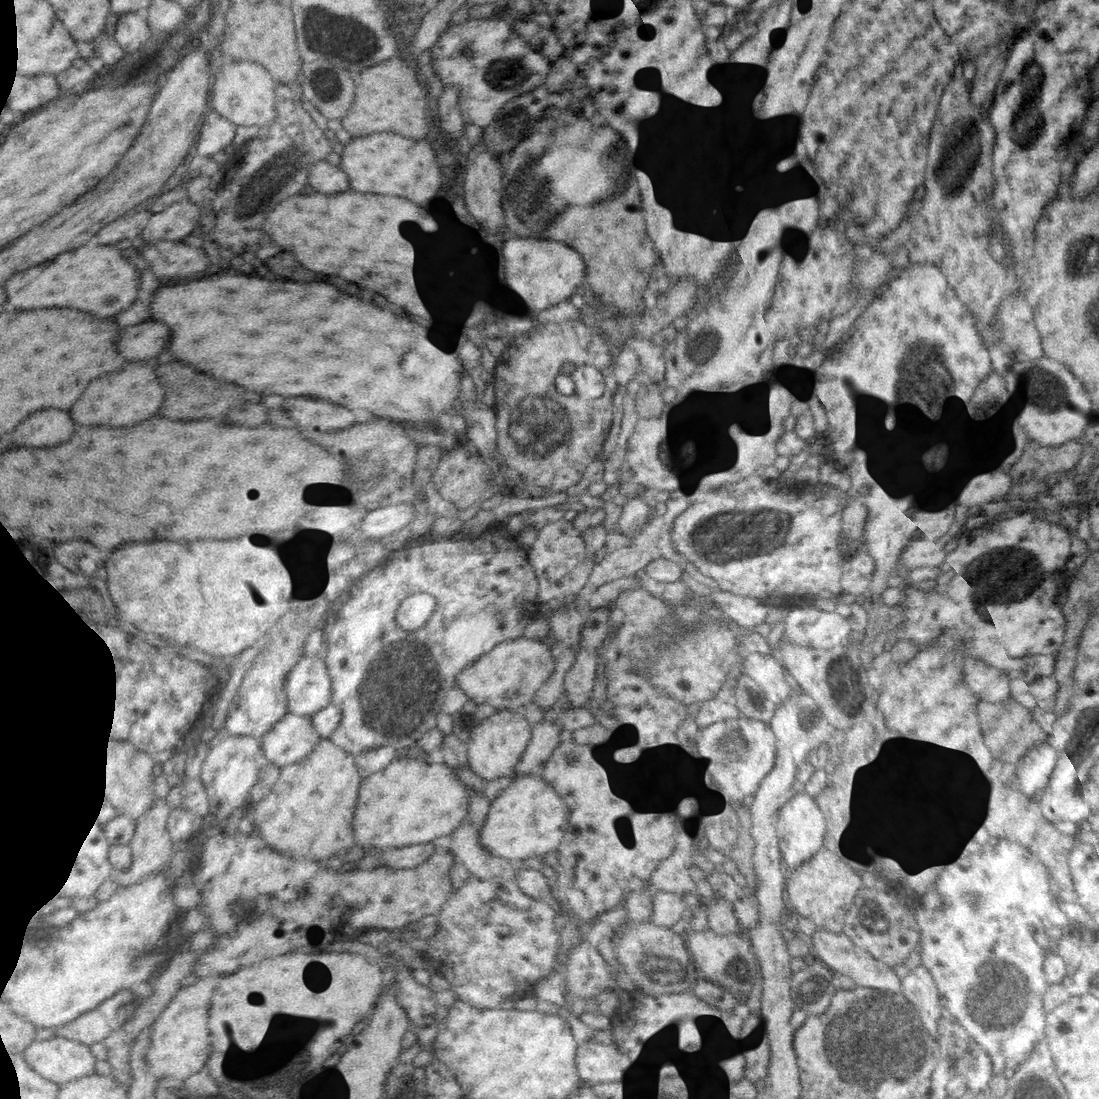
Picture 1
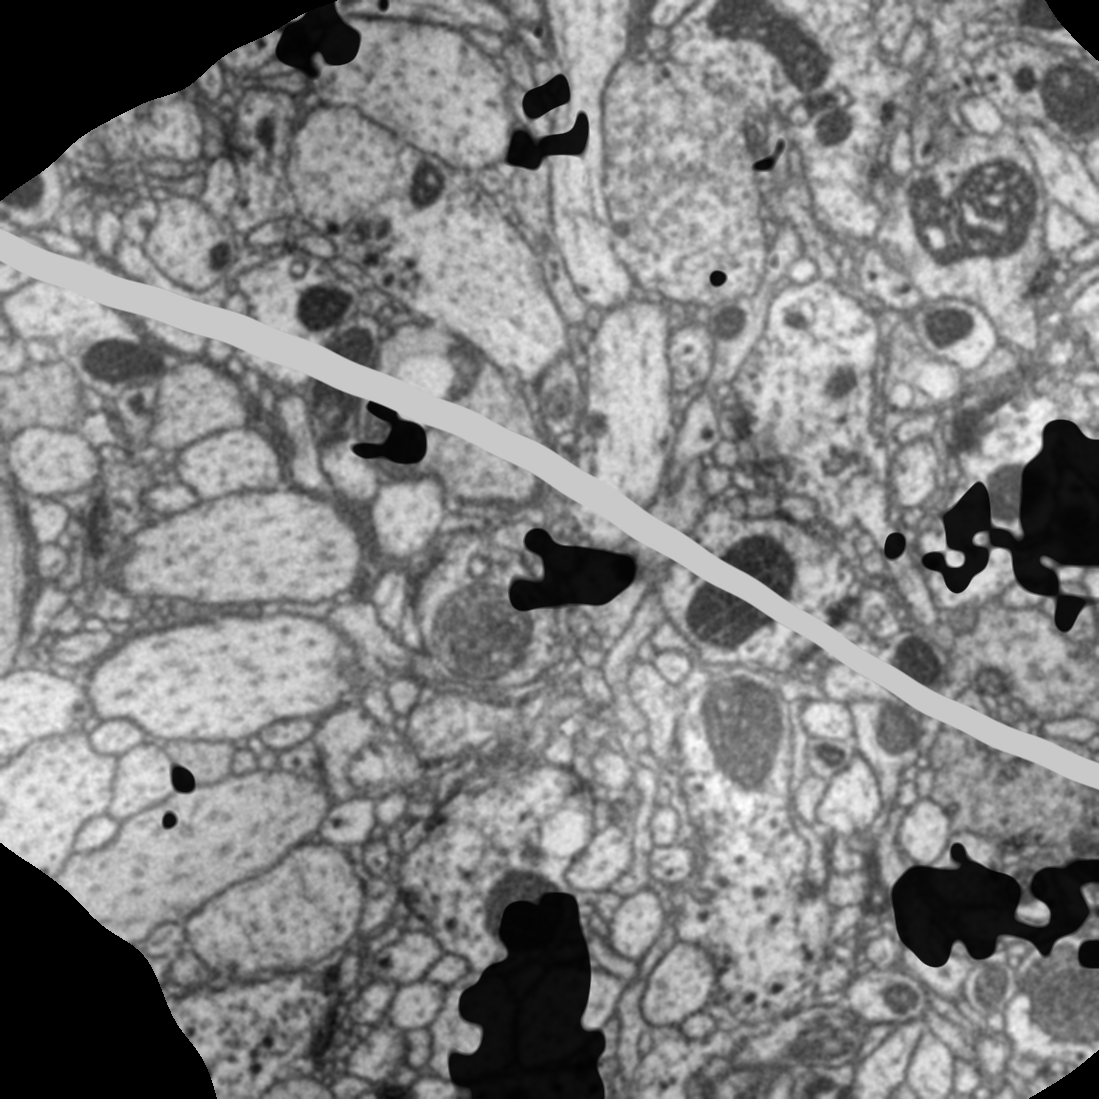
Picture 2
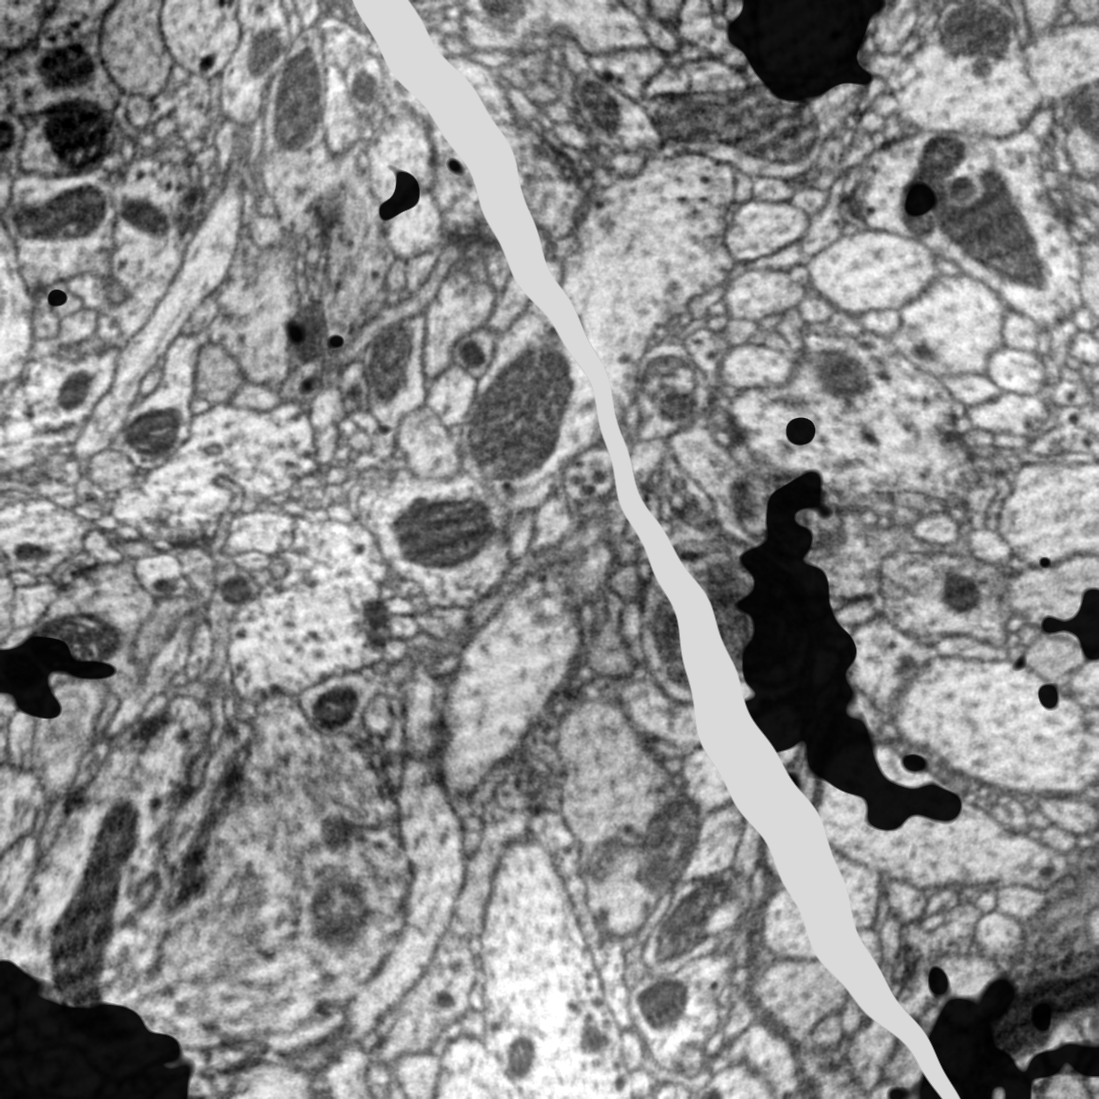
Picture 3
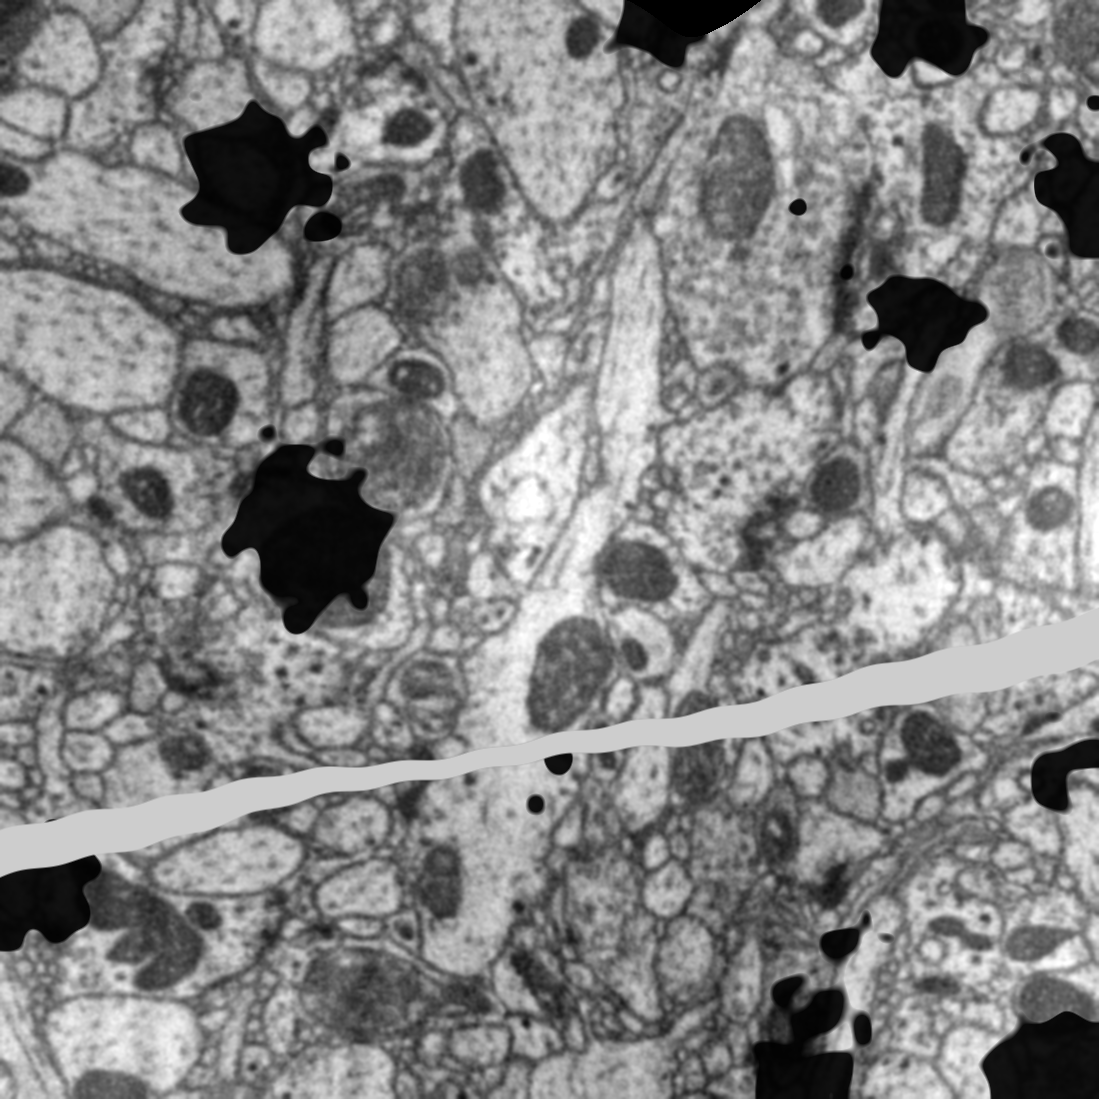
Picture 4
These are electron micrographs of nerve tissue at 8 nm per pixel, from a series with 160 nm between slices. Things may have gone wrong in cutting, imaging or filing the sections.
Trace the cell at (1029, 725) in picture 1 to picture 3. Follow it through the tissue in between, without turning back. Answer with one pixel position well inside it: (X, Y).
(215, 379)

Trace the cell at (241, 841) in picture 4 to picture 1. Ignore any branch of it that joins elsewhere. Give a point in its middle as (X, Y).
(406, 804)

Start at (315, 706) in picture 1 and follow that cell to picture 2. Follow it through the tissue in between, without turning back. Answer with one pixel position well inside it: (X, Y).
(408, 959)

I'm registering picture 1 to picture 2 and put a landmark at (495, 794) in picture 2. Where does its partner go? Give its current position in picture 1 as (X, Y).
(448, 562)

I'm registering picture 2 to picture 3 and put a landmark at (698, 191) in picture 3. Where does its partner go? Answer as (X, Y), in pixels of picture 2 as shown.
(753, 988)

